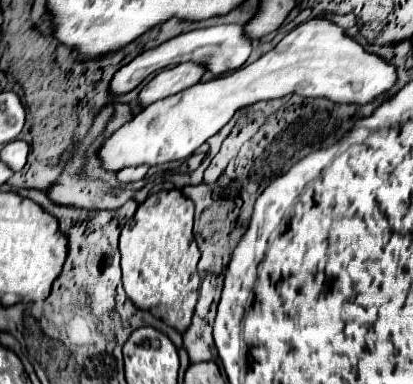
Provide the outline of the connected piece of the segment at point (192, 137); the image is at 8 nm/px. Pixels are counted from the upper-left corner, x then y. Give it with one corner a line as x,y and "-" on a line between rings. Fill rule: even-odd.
311,19
287,33
275,49
259,57
255,63
243,65
231,75
195,83
177,95
145,107
103,141
97,157
105,171
121,171
137,165
155,167
161,163
187,159
197,147
227,125
239,109
257,101
297,93
301,97
325,97
335,103
365,105
387,93
395,79
397,75
393,65
365,51
357,41
347,37
341,27
327,19

